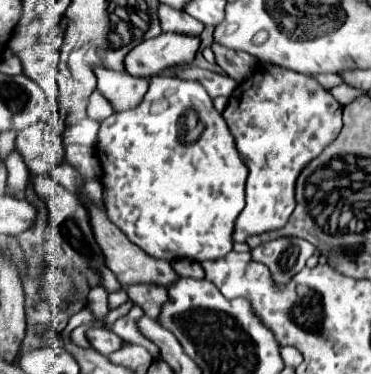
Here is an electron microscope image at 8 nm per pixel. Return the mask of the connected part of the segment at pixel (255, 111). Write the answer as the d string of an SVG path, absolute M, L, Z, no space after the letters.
M260 64L232 92L222 112L248 166L246 206L234 228L234 242L282 228L294 206L294 184L308 160L314 160L340 132L342 106L316 80L274 64Z

